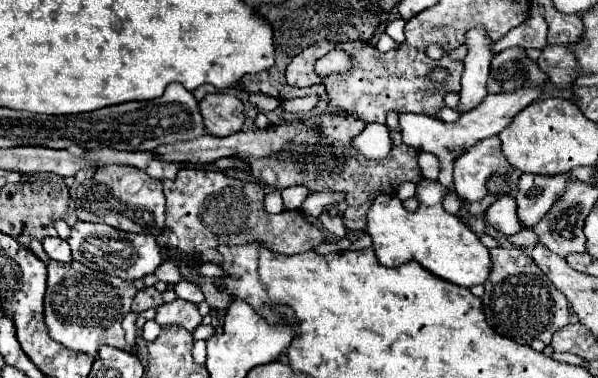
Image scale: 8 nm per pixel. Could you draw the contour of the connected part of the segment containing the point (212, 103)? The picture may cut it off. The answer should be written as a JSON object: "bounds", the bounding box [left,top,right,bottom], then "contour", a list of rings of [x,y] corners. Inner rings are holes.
{"bounds":[200,94,244,136],"contour":[[[208,94],[200,104],[206,134],[230,136],[244,126],[244,106],[236,96],[230,94]]]}

